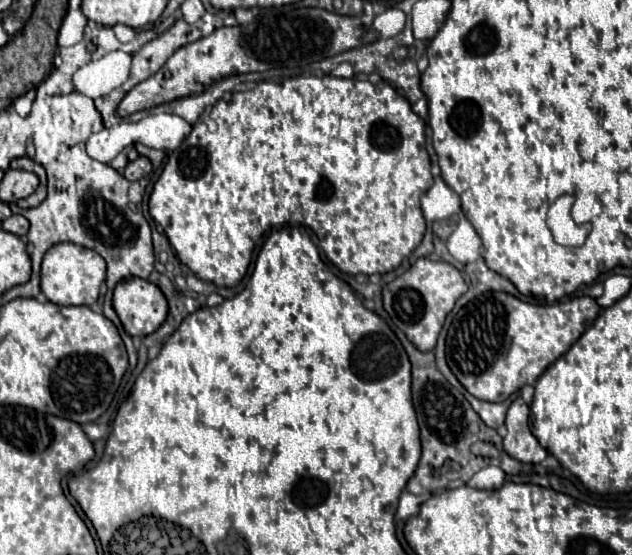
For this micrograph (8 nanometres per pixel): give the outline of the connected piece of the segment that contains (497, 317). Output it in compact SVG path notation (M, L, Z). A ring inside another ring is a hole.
M483 293L459 309L451 321L445 347L449 369L473 397L485 401L501 401L503 395L509 397L527 383L535 385L539 375L551 363L555 363L595 321L599 309L601 307L591 297L575 297L569 301L540 305L521 301L509 293Z

